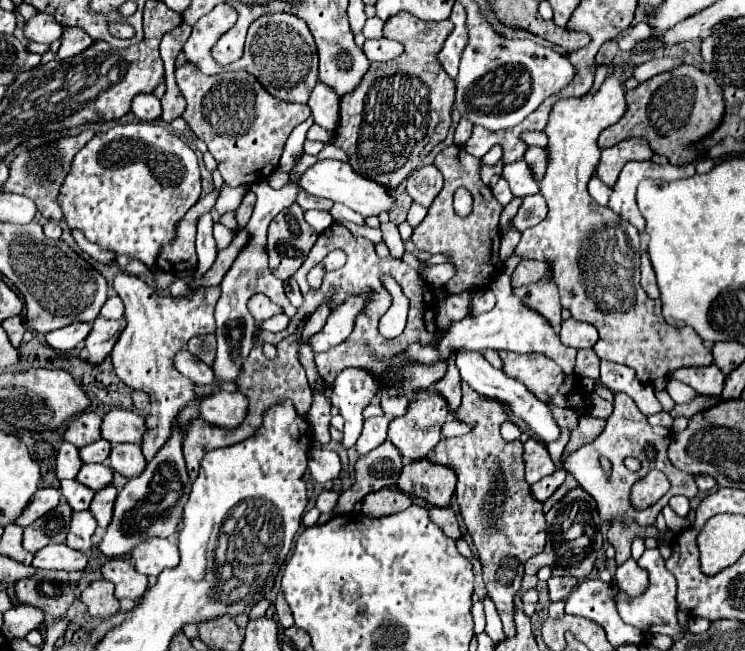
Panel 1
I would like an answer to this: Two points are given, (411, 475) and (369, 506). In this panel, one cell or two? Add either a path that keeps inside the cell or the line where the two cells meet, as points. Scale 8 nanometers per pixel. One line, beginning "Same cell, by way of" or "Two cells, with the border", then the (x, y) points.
Two cells, with the border (396, 488), (412, 496)

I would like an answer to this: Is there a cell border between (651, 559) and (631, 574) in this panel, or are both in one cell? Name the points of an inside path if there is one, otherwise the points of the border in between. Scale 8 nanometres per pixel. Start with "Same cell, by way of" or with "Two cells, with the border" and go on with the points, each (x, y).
Two cells, with the border (618, 588), (632, 596), (640, 595), (640, 592), (646, 589), (648, 577), (646, 571), (642, 570), (637, 565), (637, 562)

